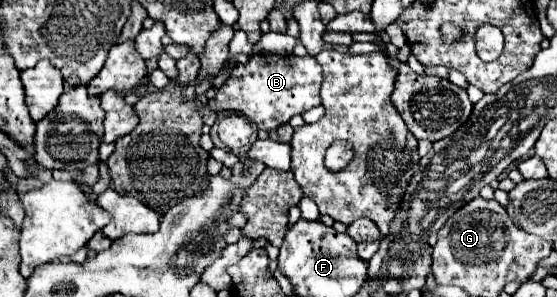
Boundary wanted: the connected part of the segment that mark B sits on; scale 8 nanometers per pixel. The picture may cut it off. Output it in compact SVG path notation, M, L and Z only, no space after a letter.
M252 55L248 63L238 65L230 73L228 81L218 89L208 107L216 113L244 113L258 129L272 131L278 125L288 123L290 117L302 115L304 111L320 105L320 85L322 67L310 55Z

